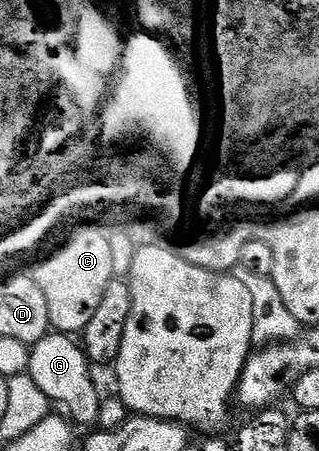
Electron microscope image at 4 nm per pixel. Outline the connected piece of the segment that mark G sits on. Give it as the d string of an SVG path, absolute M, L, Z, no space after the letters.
M49 333L33 344L28 377L44 395L56 403L64 403L67 409L76 413L73 422L79 427L97 426L102 395L98 393L92 379L91 362L85 350L71 337L63 333Z

